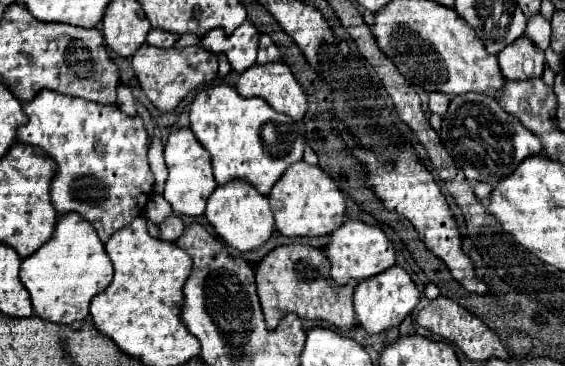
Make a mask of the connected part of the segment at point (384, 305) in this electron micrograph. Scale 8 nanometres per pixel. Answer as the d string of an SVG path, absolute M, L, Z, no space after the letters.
M391 266L379 276L371 276L359 282L353 292L357 324L363 326L369 334L377 334L377 332L389 330L391 326L401 324L403 318L417 306L417 302L419 302L419 290L401 266Z

